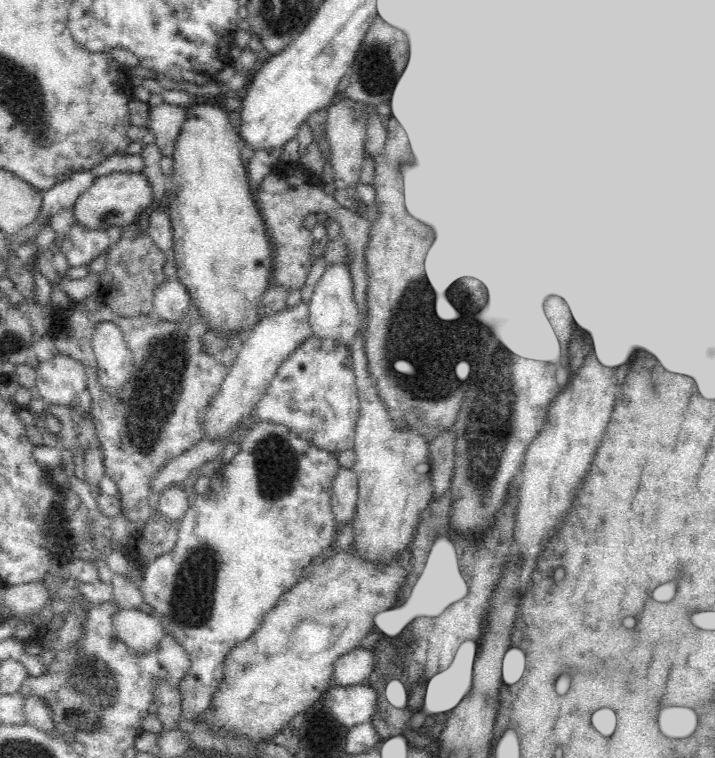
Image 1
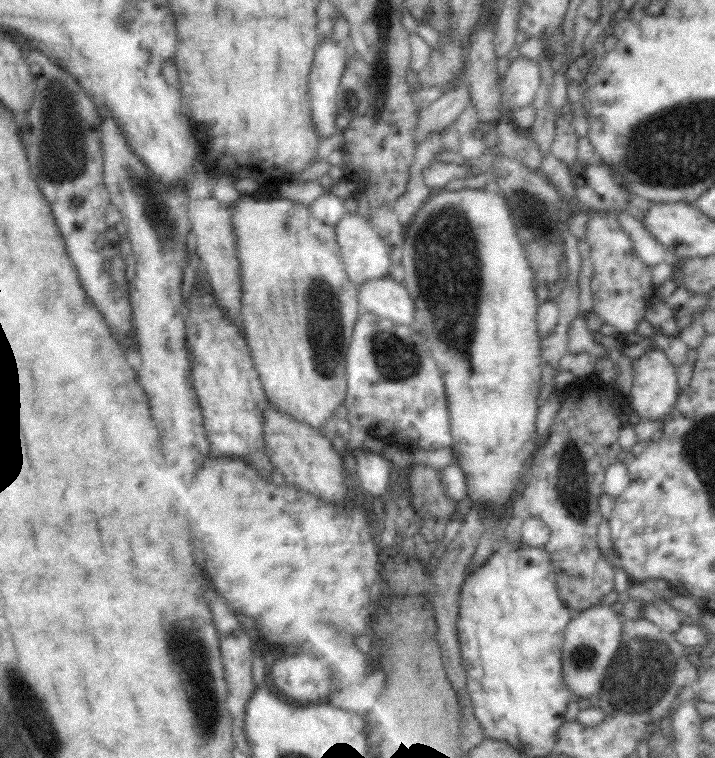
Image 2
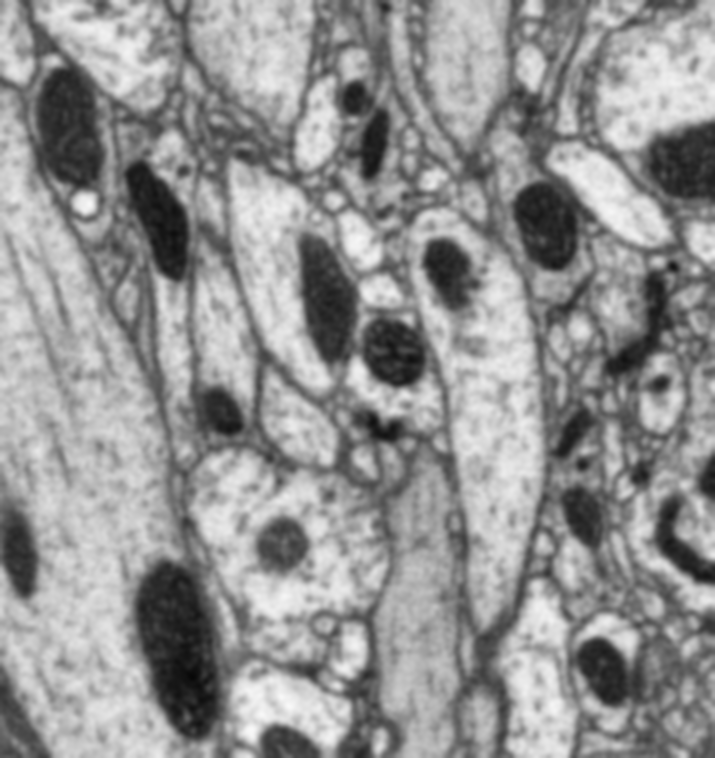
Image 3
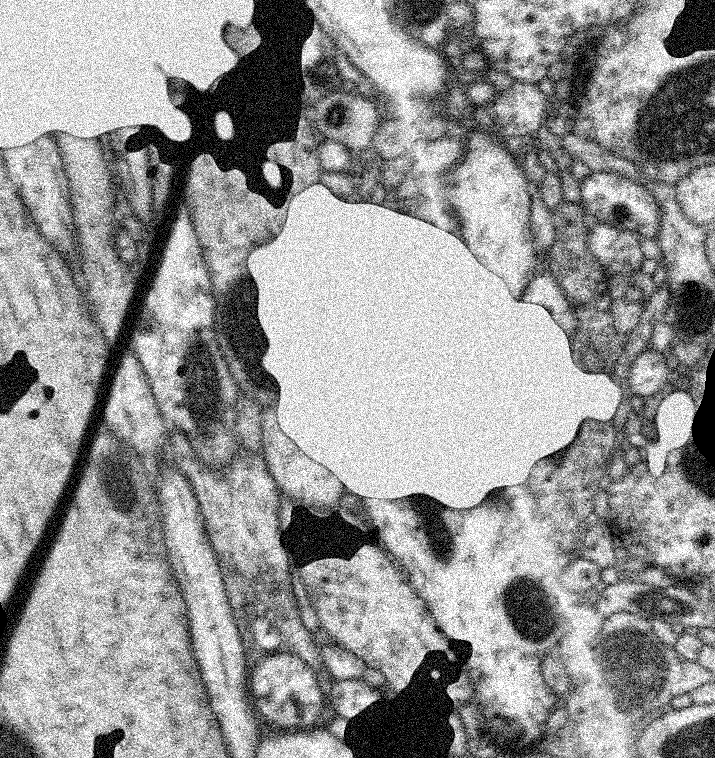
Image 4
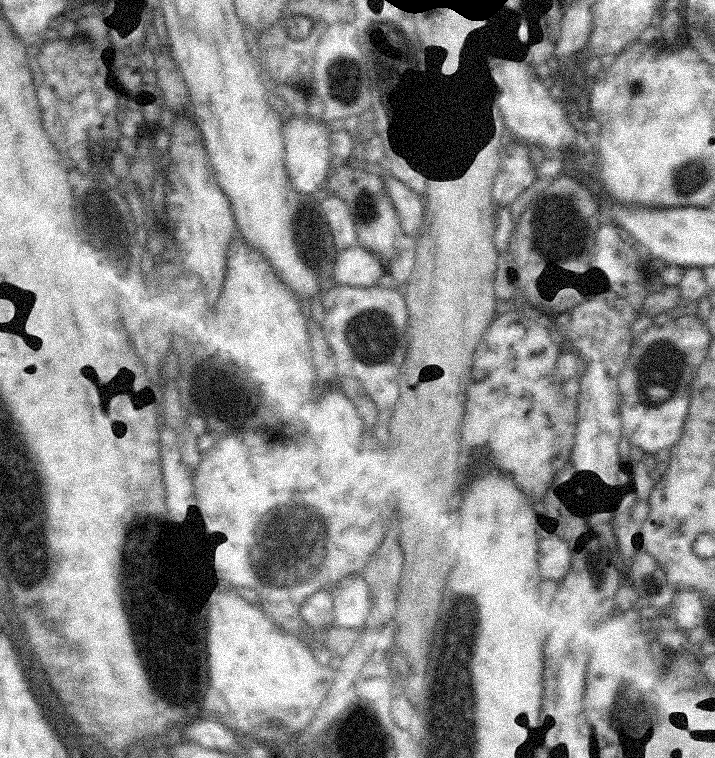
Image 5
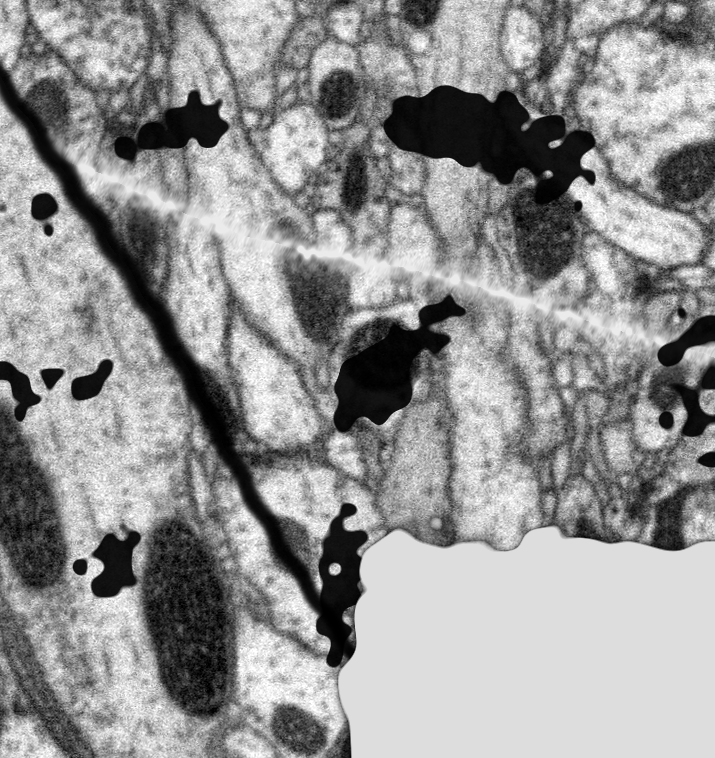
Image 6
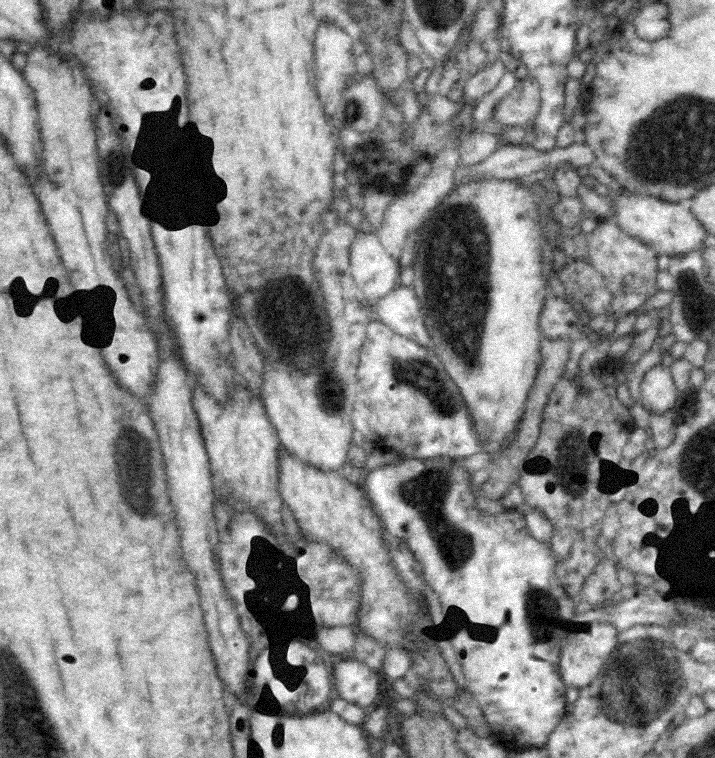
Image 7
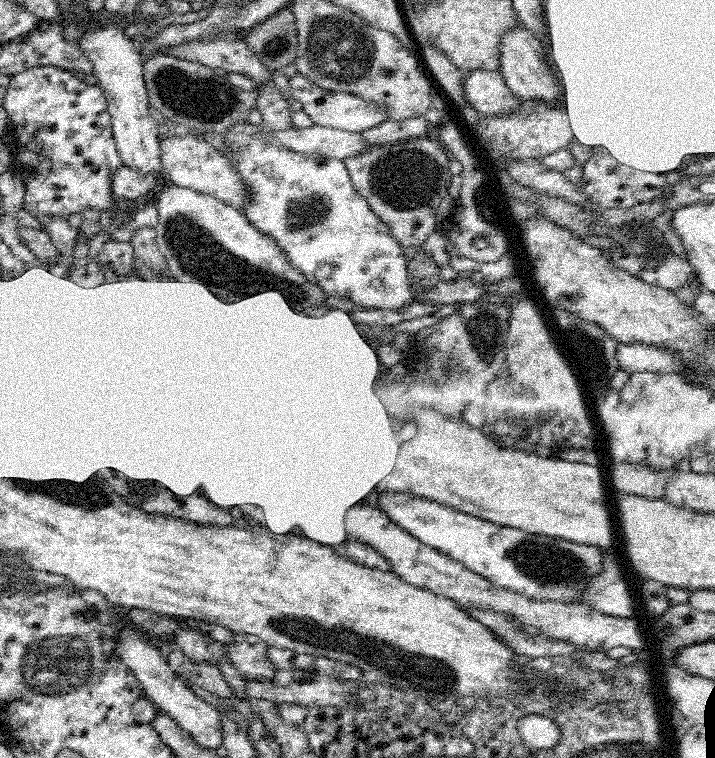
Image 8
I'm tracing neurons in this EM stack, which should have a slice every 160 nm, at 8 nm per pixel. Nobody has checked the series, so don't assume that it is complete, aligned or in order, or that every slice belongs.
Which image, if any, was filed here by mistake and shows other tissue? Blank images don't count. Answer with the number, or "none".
8

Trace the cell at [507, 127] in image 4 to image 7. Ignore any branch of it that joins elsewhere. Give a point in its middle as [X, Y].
[521, 106]

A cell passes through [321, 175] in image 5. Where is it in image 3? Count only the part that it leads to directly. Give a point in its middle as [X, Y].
[319, 133]

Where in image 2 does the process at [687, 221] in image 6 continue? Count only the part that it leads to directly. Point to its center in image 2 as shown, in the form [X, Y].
[595, 186]

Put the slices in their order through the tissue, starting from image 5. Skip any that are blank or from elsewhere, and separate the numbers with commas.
5, 6, 3, 2, 7, 4, 1

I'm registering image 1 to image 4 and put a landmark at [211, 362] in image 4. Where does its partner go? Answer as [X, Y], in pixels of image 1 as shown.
[489, 359]

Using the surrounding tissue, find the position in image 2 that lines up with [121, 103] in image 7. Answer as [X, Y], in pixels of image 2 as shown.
[116, 98]

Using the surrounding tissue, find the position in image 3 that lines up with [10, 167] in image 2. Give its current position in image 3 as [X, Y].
[15, 172]

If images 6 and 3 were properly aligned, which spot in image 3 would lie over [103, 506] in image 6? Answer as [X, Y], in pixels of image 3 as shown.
[85, 510]

